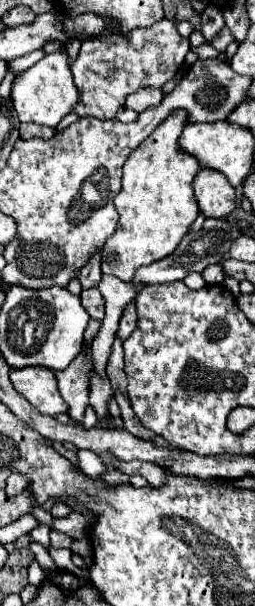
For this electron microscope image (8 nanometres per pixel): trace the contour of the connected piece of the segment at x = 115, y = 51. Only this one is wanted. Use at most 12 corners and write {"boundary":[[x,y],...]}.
{"boundary":[[85,39],[71,65],[79,117],[115,119],[163,87],[189,41]]}

